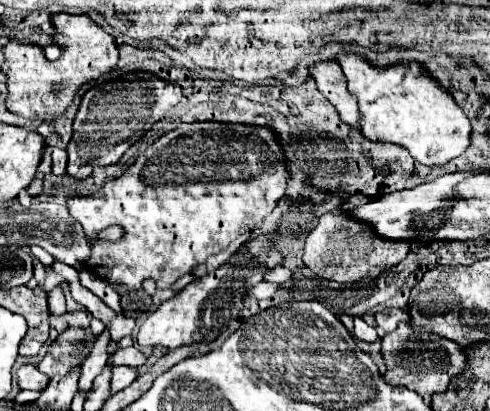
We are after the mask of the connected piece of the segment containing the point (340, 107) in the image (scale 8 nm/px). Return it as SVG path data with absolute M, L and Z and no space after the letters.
M320 62L310 70L318 84L318 90L336 108L340 120L360 130L360 110L358 110L356 98L346 88L346 76L342 74L342 68L338 66L338 62Z

